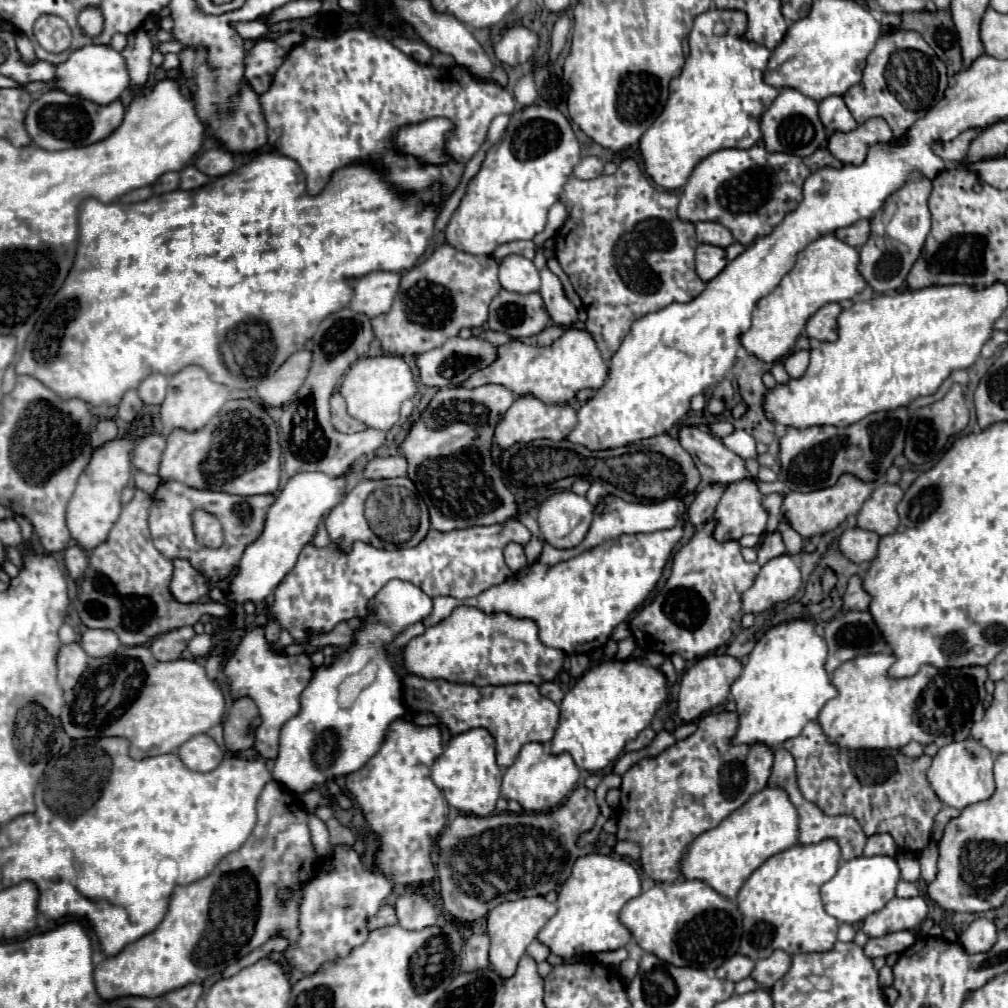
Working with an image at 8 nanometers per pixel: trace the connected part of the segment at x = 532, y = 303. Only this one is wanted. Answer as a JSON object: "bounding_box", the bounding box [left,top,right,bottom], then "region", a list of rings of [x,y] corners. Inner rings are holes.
{"bounding_box":[490,290,550,336],"region":[[[500,290],[490,304],[490,330],[506,332],[510,336],[532,336],[546,328],[550,316],[538,292],[516,294]]]}

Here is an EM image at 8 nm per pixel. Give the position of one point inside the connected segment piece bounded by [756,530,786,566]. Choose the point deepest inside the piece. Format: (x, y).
(772, 546)

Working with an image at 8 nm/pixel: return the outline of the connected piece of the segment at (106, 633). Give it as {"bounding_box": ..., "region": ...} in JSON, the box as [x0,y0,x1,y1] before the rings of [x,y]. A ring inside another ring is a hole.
{"bounding_box":[80,630,120,658],"region":[[[86,630],[82,634],[80,646],[88,656],[102,658],[114,654],[120,648],[120,640],[116,638],[116,634],[112,634],[112,630]]]}

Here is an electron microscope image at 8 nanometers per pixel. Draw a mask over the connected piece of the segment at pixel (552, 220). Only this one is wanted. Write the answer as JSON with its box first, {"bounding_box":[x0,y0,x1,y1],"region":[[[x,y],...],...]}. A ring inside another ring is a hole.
{"bounding_box":[534,202,566,268],"region":[[[556,202],[556,206],[552,206],[552,210],[548,212],[546,228],[534,238],[534,244],[536,244],[536,262],[542,262],[542,268],[544,268],[546,262],[548,262],[548,258],[546,258],[546,254],[544,254],[544,242],[550,240],[550,238],[560,230],[560,226],[564,224],[564,218],[566,218],[564,204],[562,204],[562,202]]]}

